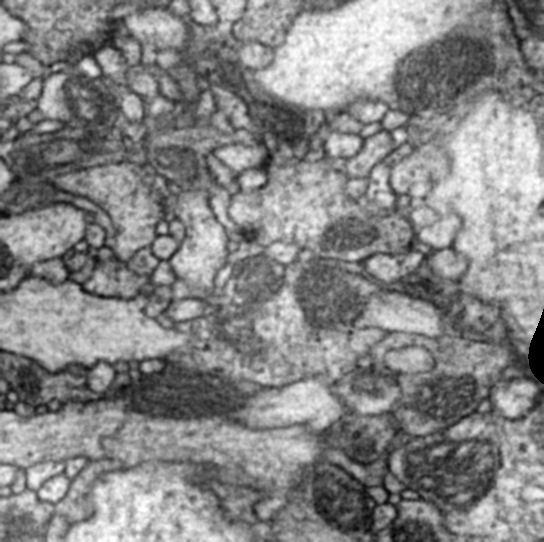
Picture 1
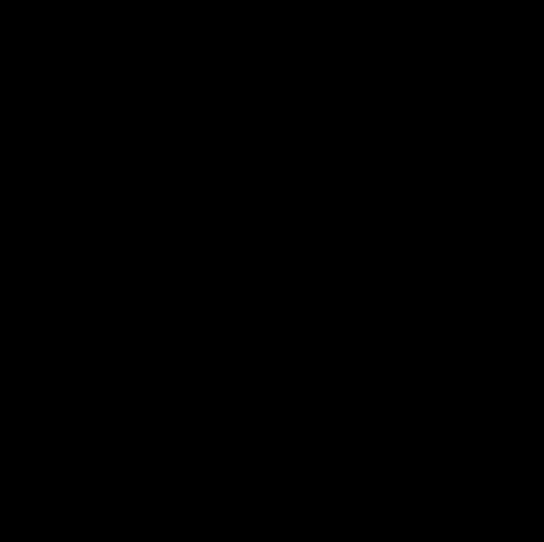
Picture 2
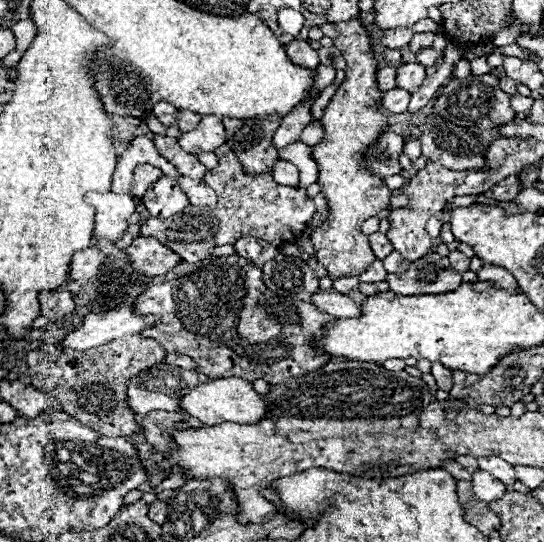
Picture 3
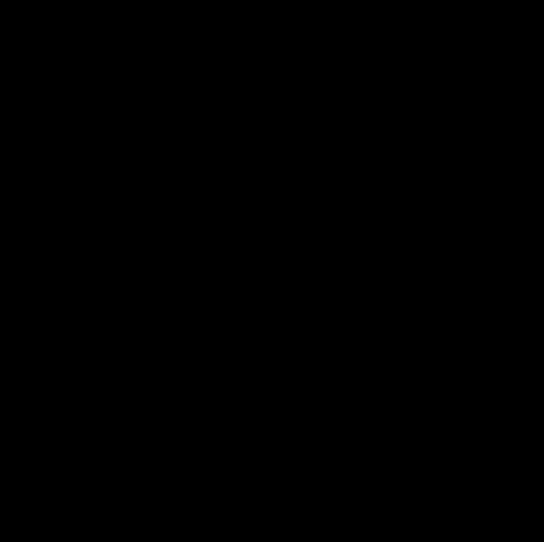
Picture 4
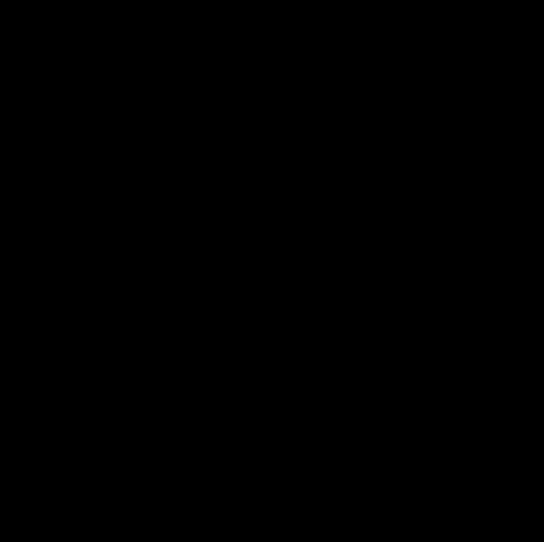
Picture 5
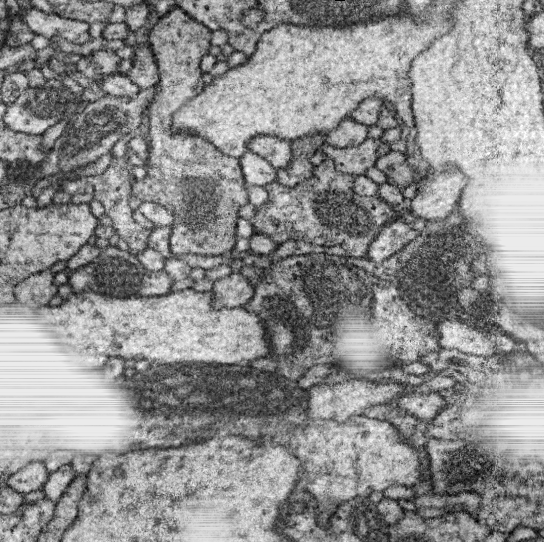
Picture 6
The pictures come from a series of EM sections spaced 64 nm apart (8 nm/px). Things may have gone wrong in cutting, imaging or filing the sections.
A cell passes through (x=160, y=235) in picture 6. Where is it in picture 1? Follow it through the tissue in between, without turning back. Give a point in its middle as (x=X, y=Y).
(x=165, y=248)

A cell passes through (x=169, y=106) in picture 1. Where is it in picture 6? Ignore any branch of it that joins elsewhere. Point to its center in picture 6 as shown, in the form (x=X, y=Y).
(x=119, y=86)

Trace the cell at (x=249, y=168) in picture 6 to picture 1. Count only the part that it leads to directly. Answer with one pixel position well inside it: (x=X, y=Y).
(x=251, y=181)

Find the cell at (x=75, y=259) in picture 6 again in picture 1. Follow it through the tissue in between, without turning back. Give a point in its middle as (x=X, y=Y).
(x=75, y=264)

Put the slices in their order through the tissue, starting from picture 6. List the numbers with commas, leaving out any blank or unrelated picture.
6, 3, 1

